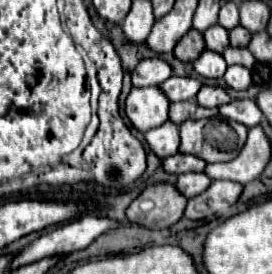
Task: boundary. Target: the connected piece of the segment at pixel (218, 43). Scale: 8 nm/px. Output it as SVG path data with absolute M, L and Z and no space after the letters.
M211 25L205 33L205 45L207 49L213 49L213 51L219 51L225 49L225 45L229 45L229 35L227 35L227 29L221 27L221 25Z

